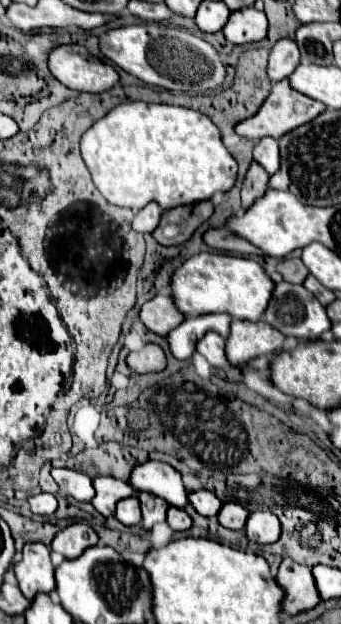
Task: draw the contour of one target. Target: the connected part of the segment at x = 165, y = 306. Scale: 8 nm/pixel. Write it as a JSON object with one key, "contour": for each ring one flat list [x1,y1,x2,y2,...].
{"contour":[[170,293,156,295,146,301,140,309,140,321,144,327,156,335,168,335,174,327,178,327,184,319,178,309,174,309,174,301,170,301]]}

